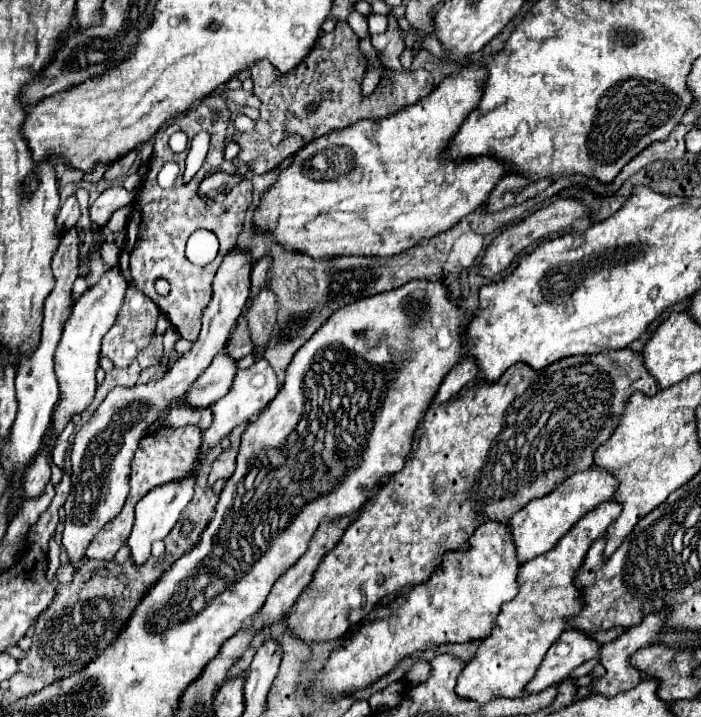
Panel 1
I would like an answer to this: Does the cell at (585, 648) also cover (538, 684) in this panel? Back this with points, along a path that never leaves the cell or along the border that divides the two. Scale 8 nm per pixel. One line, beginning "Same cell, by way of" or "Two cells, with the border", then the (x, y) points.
Same cell, by way of (552, 674)

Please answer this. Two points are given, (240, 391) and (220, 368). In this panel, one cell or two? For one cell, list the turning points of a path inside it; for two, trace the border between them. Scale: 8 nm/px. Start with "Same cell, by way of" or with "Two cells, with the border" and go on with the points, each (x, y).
Two cells, with the border (210, 407), (228, 393), (230, 387), (232, 387), (233, 378), (236, 377), (238, 372)

